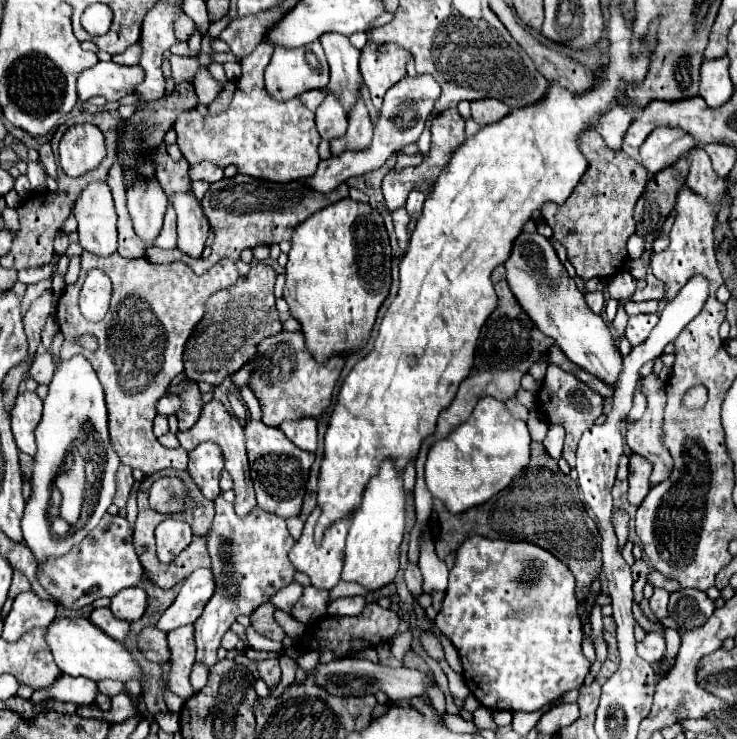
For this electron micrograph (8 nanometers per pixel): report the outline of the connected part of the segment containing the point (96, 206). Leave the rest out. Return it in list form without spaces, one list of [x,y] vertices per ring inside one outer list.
[[[92,182],[84,188],[84,192],[78,194],[74,202],[72,214],[78,220],[78,234],[80,234],[80,244],[84,250],[108,256],[116,250],[116,210],[112,202],[112,192],[106,182]]]

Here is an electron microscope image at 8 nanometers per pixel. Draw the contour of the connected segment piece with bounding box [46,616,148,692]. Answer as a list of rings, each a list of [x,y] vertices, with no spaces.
[[[74,616],[74,618],[56,618],[46,632],[48,646],[54,654],[54,660],[58,668],[70,676],[84,676],[94,682],[98,680],[116,680],[126,684],[128,680],[138,680],[142,686],[142,692],[148,688],[148,678],[136,658],[132,658],[130,650],[106,636],[100,628],[96,628],[88,618]]]

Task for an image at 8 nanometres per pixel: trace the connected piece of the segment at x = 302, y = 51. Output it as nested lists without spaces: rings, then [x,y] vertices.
[[[314,40],[314,42],[298,46],[298,48],[286,48],[286,46],[276,48],[270,64],[266,66],[264,78],[266,78],[266,90],[276,100],[298,98],[302,92],[312,90],[312,88],[326,90],[330,74],[328,74],[328,62],[326,62],[322,44],[318,40]]]

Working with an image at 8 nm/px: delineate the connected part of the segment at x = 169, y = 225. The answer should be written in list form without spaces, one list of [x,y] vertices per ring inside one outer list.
[[[168,206],[166,216],[164,216],[164,226],[160,236],[156,238],[158,248],[176,248],[176,212],[172,206]]]

